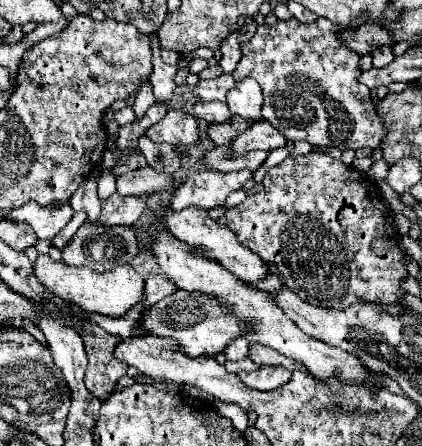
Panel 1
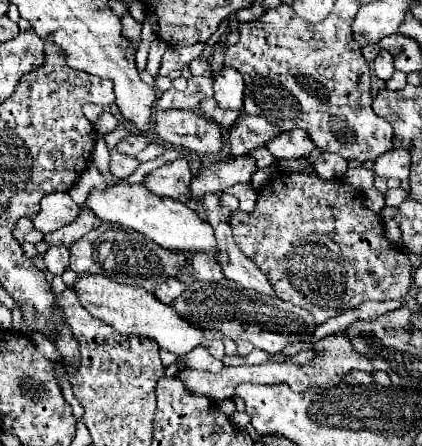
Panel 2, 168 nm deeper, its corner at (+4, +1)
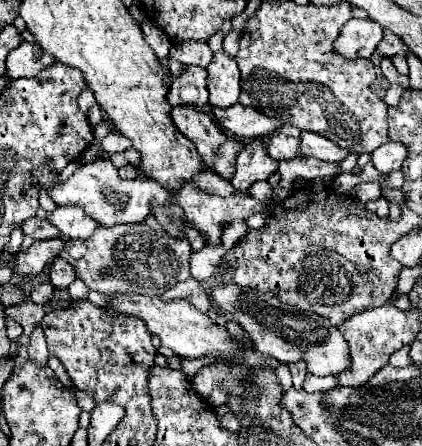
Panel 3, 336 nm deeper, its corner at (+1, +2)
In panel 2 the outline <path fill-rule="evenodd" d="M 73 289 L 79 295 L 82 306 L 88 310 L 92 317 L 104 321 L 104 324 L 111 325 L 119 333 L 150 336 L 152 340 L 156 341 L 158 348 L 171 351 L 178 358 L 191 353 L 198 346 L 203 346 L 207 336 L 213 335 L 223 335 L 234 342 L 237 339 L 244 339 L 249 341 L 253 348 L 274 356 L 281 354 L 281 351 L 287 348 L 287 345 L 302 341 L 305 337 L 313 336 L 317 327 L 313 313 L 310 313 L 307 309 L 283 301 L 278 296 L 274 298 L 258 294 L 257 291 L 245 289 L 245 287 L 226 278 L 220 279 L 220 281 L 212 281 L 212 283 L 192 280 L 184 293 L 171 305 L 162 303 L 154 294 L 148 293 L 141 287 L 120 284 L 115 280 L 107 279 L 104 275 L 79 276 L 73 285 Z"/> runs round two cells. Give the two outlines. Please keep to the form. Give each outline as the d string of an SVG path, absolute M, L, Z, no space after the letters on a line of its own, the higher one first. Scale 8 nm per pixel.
M104 275L79 276L73 289L79 295L80 303L92 317L123 334L143 334L152 337L161 350L171 351L178 358L203 346L207 336L201 327L193 325L180 316L172 305L166 305L141 287L120 284Z
M226 278L220 279L220 281L212 281L212 283L192 280L184 293L174 300L171 305L186 321L201 327L206 336L223 335L234 342L237 339L244 339L249 341L253 348L265 351L270 356L281 354L281 351L293 342L302 341L305 337L313 336L317 327L317 321L315 321L313 313L310 313L307 309L283 301L278 296L274 298L258 294L257 291L245 289L245 287Z

